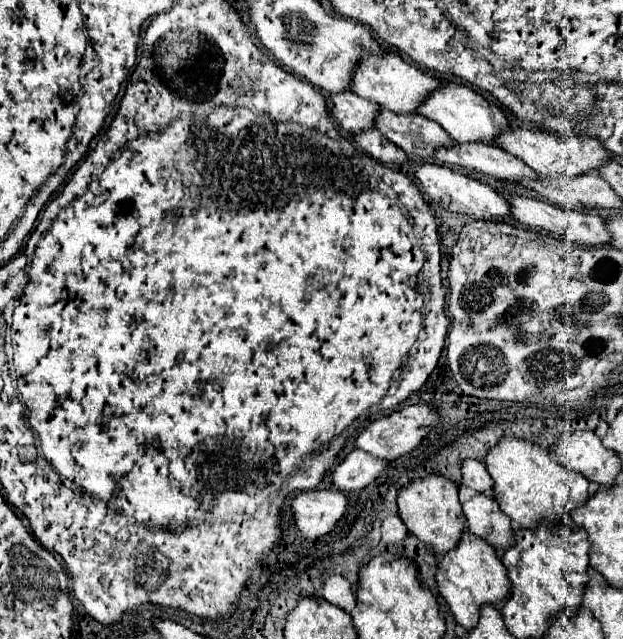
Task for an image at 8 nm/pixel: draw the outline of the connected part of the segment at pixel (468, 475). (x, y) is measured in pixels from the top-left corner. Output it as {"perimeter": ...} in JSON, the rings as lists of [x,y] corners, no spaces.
{"perimeter":[[[473,458],[463,460],[461,474],[463,474],[463,484],[473,488],[475,492],[489,492],[491,486],[493,486],[491,476],[485,470],[485,464],[479,462],[479,460],[473,460]]]}

